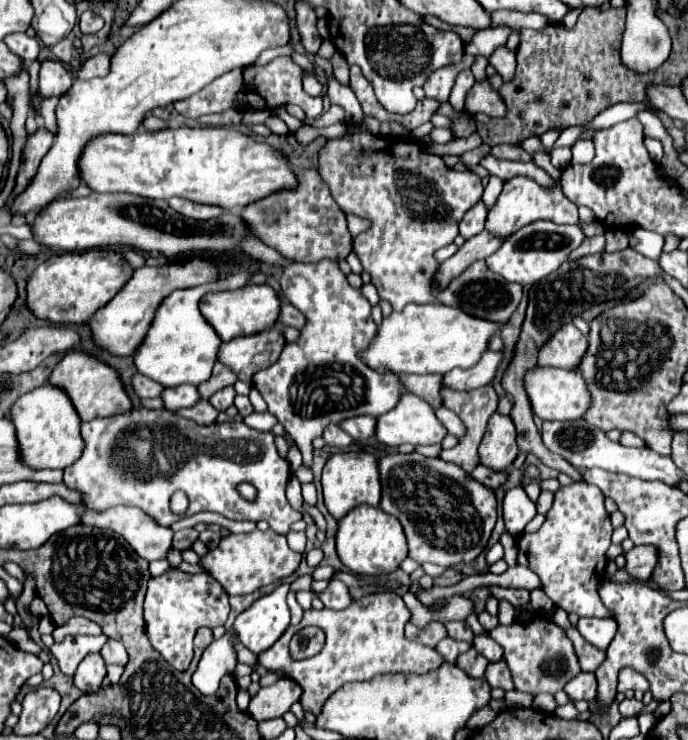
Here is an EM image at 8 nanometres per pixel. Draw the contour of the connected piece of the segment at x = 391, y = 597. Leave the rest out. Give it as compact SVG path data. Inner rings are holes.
M390 590L354 600L350 610L344 612L312 608L304 614L304 620L298 626L290 626L270 650L260 652L258 662L270 670L282 670L288 678L298 682L298 686L304 690L300 704L304 706L304 710L312 710L314 714L318 714L326 698L348 682L366 682L378 674L426 674L436 670L444 662L440 660L440 654L436 654L434 648L406 640L406 622L408 608L404 606L404 600ZM306 626L322 628L326 634L326 644L312 658L292 660L288 652L290 638Z

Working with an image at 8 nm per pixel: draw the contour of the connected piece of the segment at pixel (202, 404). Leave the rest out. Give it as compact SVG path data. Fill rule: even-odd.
M200 400L196 406L192 408L184 408L184 410L178 410L176 414L188 418L188 420L194 420L198 422L200 426L208 426L208 424L214 424L216 416L218 416L218 410L212 408L212 404L208 400Z

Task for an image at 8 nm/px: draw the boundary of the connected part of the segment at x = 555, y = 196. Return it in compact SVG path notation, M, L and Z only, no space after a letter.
M514 176L504 182L504 190L500 194L500 200L488 212L486 228L492 230L492 234L510 236L516 230L520 230L522 226L536 222L536 220L550 220L556 224L576 224L578 222L578 208L562 194L560 184L552 190L546 190L528 176Z

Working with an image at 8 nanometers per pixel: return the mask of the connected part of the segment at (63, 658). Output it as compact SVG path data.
M66 636L62 642L54 642L50 646L50 654L56 658L60 670L66 676L74 676L78 662L84 660L84 656L94 654L100 650L100 646L106 642L106 636Z

